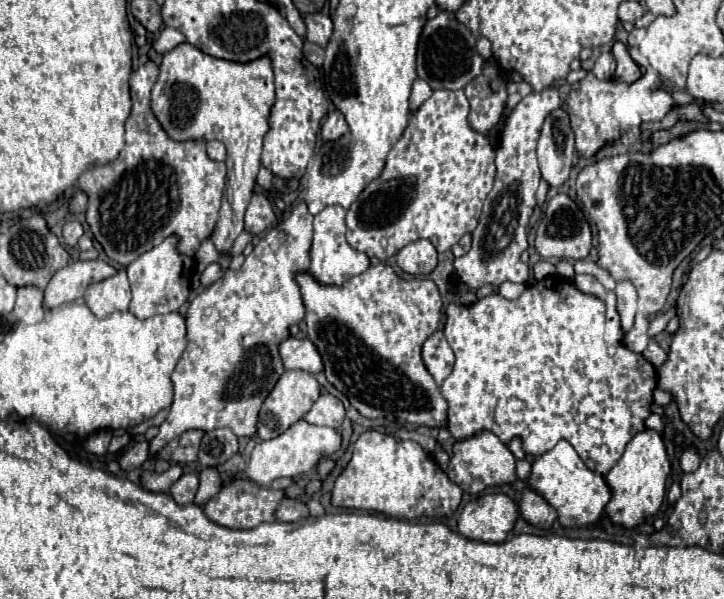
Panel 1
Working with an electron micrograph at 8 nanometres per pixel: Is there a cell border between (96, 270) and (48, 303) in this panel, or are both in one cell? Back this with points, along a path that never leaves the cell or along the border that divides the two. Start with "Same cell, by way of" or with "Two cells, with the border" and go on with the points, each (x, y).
Same cell, by way of (94, 264), (76, 274)

